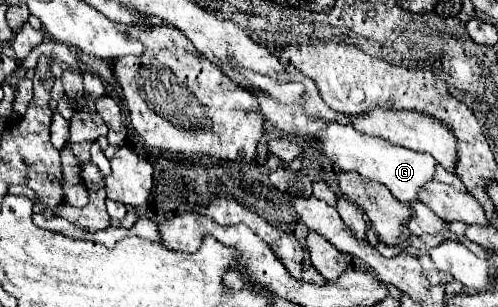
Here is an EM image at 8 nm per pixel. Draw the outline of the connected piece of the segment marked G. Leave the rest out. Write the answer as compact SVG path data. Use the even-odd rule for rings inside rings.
M329 123L329 127L323 133L319 133L317 147L343 171L357 171L367 181L387 185L389 191L403 203L415 203L419 199L419 189L423 189L425 183L433 179L437 167L437 161L431 155L415 153L411 149L391 145L389 141L355 133L351 125L339 125L339 123Z

